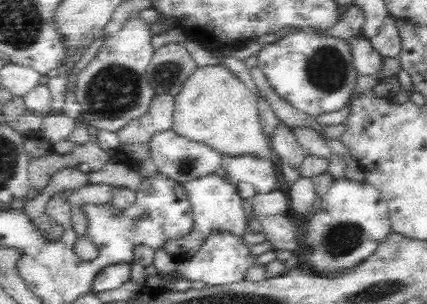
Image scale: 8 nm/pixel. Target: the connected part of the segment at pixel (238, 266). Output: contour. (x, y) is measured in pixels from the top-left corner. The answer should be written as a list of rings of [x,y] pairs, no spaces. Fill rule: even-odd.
[[[213,232],[197,253],[191,257],[178,262],[175,273],[181,278],[189,281],[203,281],[206,286],[218,286],[223,284],[237,283],[246,280],[248,269],[255,265],[257,255],[252,254],[250,246],[233,233],[230,232]]]

